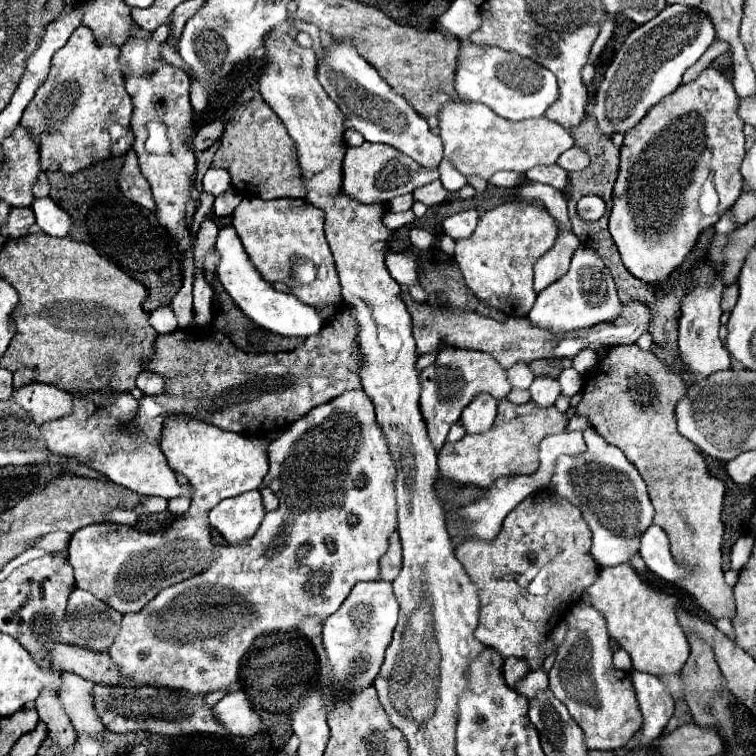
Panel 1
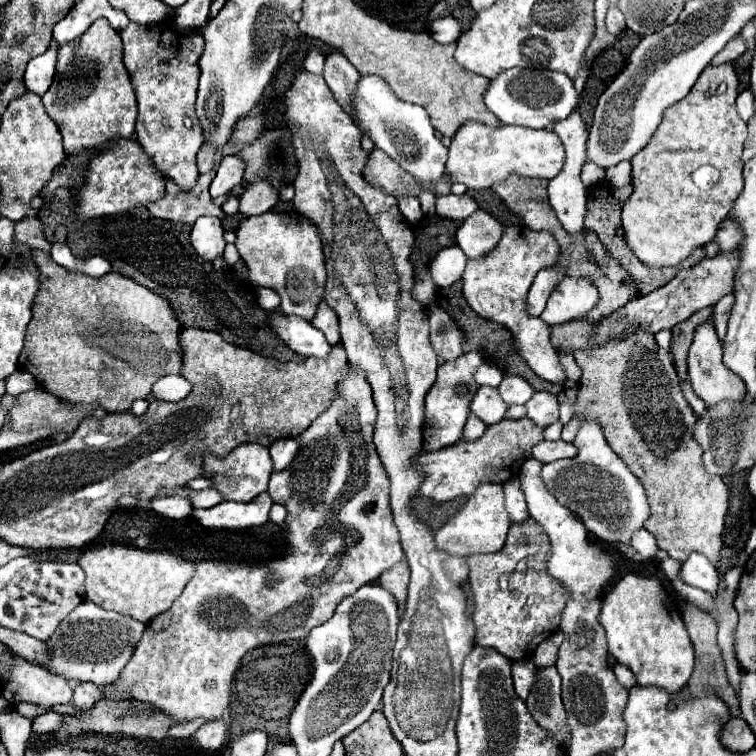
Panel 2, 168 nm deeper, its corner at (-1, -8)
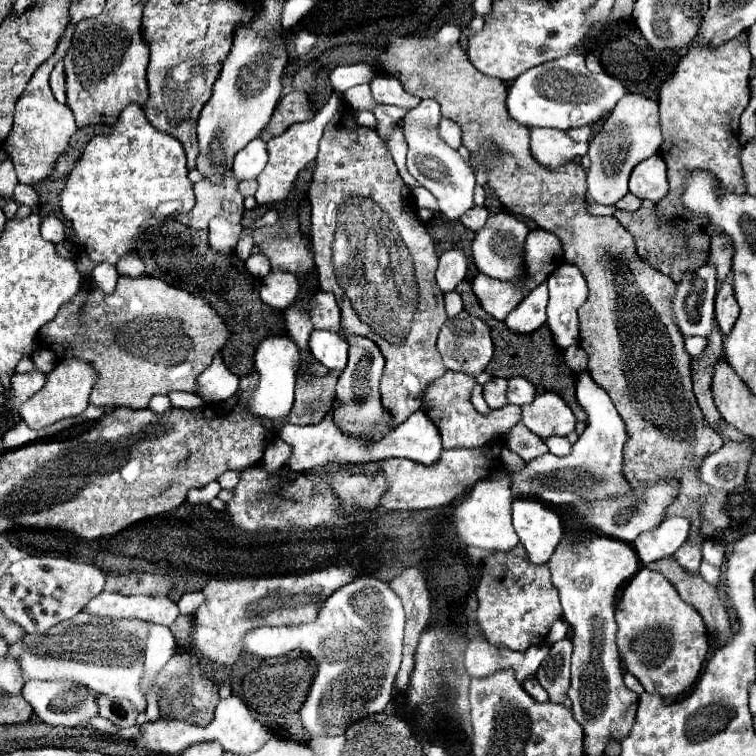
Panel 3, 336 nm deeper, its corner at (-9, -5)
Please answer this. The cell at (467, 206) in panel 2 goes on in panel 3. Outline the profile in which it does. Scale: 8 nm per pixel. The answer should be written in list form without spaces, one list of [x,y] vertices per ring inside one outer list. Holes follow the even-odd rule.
[[[475,207],[469,213],[465,213],[465,217],[461,217],[461,223],[471,231],[479,231],[485,227],[487,217],[489,217],[489,211],[485,207]]]

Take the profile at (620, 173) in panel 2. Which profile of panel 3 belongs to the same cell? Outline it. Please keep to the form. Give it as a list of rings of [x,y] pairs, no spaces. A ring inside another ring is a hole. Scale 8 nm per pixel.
[[[653,155],[633,169],[629,179],[629,191],[635,197],[649,199],[653,203],[661,201],[667,195],[667,165],[661,155]]]

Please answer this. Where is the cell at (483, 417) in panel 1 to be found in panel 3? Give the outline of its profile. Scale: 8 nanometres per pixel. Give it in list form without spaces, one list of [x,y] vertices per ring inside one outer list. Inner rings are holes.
[[[491,379],[487,385],[483,385],[483,397],[491,409],[499,409],[507,405],[507,379]]]

